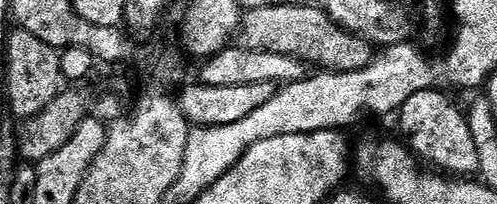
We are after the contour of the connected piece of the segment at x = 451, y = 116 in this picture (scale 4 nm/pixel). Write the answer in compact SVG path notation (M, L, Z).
M431 88L416 92L408 96L408 100L404 100L397 123L402 128L401 137L423 163L431 162L426 164L435 171L445 172L450 176L477 175L480 156L476 156L476 144L472 141L472 132L468 128L463 107L458 107L448 95L442 93L446 92Z

